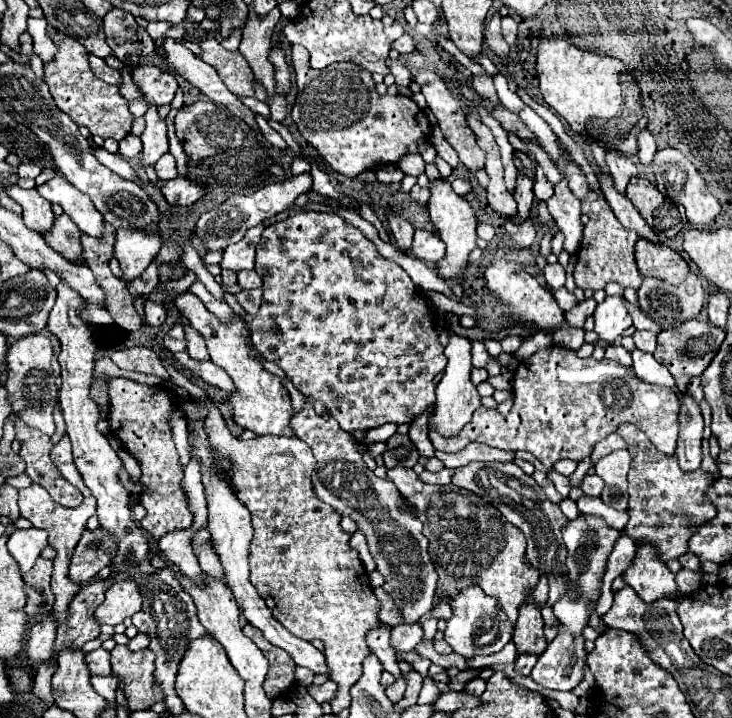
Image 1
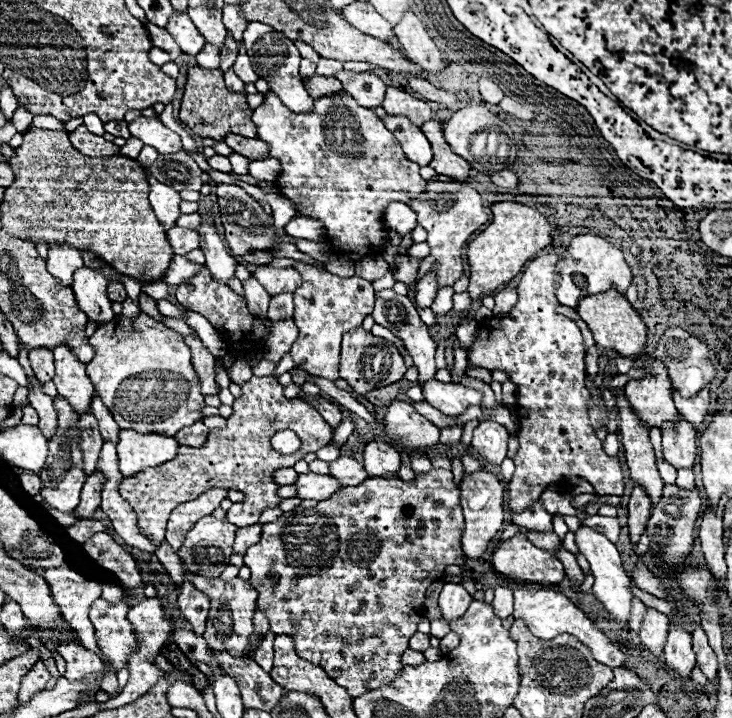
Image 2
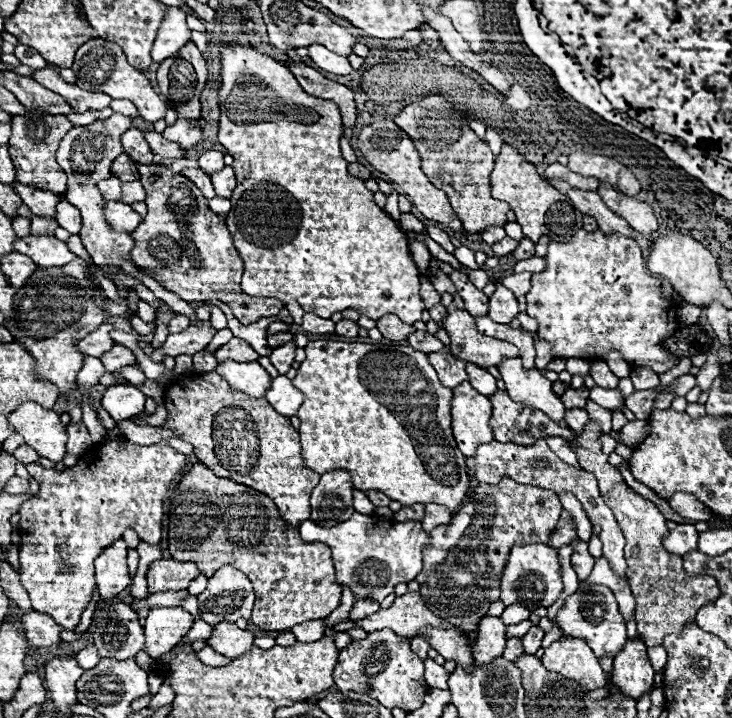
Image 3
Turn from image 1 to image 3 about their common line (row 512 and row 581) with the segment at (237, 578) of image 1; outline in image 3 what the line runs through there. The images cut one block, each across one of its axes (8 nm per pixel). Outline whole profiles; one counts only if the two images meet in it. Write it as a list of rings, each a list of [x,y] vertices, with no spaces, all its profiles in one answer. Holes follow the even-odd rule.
[[[222,566],[202,594],[198,594],[202,606],[202,620],[216,624],[222,620],[236,622],[238,618],[250,620],[254,608],[254,590],[248,578],[234,566]]]

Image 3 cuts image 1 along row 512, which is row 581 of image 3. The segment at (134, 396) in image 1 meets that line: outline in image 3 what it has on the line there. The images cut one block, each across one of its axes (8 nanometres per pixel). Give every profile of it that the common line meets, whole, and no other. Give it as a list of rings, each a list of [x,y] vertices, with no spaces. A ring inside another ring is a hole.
[[[172,558],[156,560],[150,564],[150,570],[146,572],[148,592],[155,594],[186,589],[198,574],[200,572],[194,564],[176,562]]]

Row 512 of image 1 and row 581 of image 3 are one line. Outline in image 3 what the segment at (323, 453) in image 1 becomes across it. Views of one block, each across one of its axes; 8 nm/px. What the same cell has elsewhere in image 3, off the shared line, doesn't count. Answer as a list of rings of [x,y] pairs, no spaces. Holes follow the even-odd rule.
[[[354,512],[350,520],[344,520],[332,528],[320,528],[318,524],[314,524],[312,520],[304,520],[300,524],[300,534],[304,540],[308,542],[324,542],[330,546],[332,550],[332,560],[334,560],[334,568],[336,568],[336,578],[342,586],[348,586],[354,590],[356,598],[372,598],[376,602],[382,602],[388,594],[394,594],[398,584],[408,584],[412,580],[416,580],[416,576],[422,570],[422,550],[432,542],[430,534],[422,530],[422,524],[416,520],[406,520],[406,522],[396,522],[392,518],[382,518],[376,514],[358,514]]]

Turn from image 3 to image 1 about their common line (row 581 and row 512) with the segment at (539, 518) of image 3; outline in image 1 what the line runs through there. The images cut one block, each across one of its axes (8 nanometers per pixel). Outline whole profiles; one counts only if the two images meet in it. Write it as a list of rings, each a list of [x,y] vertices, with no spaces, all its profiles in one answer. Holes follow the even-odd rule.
[[[392,468],[388,470],[388,480],[396,484],[400,494],[416,506],[418,520],[424,524],[424,536],[430,540],[430,558],[438,572],[438,602],[426,614],[426,618],[448,620],[452,616],[450,600],[464,588],[476,584],[484,594],[500,602],[500,610],[514,624],[520,606],[530,598],[538,584],[538,570],[526,564],[526,538],[516,526],[504,522],[502,514],[488,504],[484,498],[462,490],[454,484],[432,486],[424,484],[414,470]],[[474,572],[476,576],[470,576]]]

